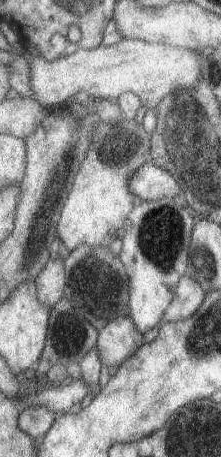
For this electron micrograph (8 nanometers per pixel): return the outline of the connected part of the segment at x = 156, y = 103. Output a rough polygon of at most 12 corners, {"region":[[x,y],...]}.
{"region":[[123,39],[55,63],[33,55],[45,107],[195,87],[201,53]]}

